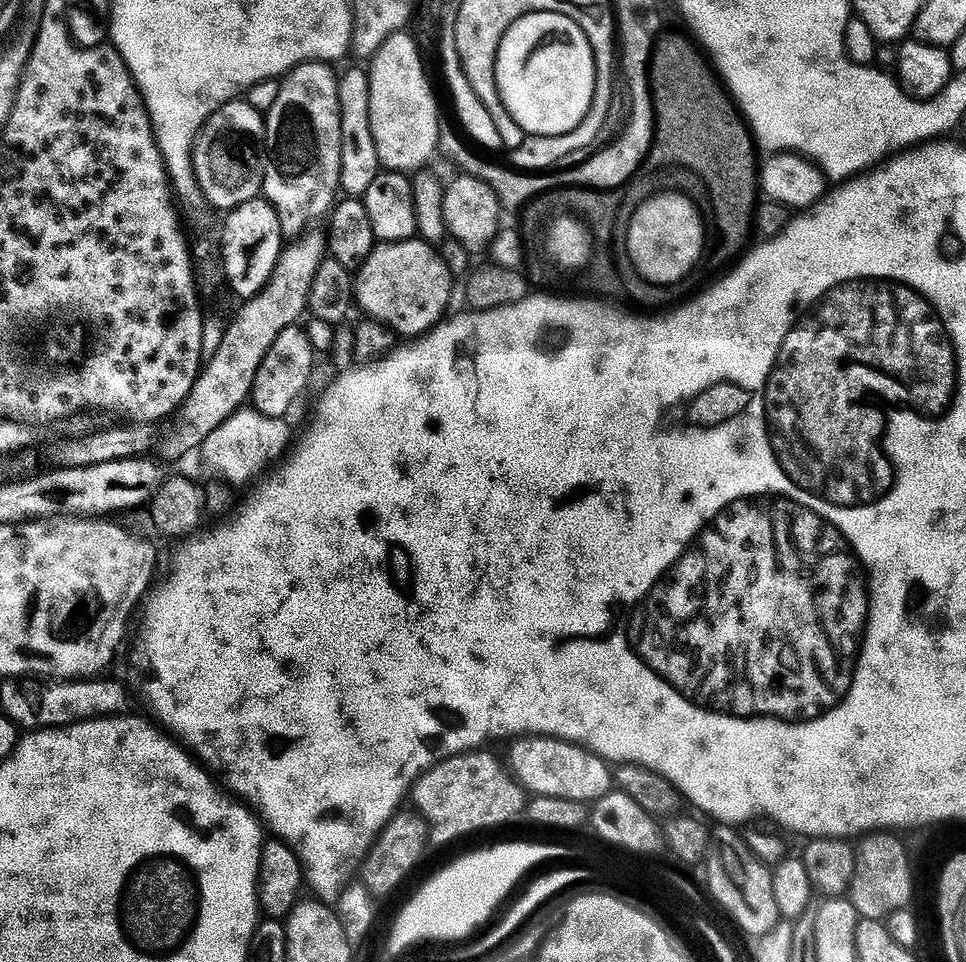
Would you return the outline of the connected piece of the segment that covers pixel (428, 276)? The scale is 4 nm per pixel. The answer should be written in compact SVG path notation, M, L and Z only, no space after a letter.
M419 238L403 240L397 244L381 243L355 273L354 300L358 308L368 315L365 317L383 325L397 337L419 338L424 333L432 331L445 319L444 311L452 300L452 284L454 284L454 278L448 272L448 267L444 265L444 257L433 245L426 244Z

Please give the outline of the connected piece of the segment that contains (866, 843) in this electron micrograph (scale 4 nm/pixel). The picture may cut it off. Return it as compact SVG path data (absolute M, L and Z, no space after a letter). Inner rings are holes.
M869 834L859 841L850 899L861 918L878 921L883 921L892 912L905 909L911 903L911 897L908 895L907 865L904 853L896 841L884 837L873 839Z

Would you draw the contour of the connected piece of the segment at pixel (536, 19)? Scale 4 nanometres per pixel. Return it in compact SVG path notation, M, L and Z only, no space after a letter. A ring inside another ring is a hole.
M535 12L509 26L500 48L495 51L497 89L505 107L529 137L561 136L574 130L586 118L592 105L596 82L596 63L586 34L570 18L557 12Z

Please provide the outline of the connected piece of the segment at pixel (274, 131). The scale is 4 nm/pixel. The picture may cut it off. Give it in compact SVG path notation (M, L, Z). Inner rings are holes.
M309 62L292 69L280 80L278 99L266 114L262 196L274 206L288 238L303 237L315 220L323 221L331 213L341 191L340 82L337 73L328 68L331 67L324 62ZM319 188L320 196L316 196Z

